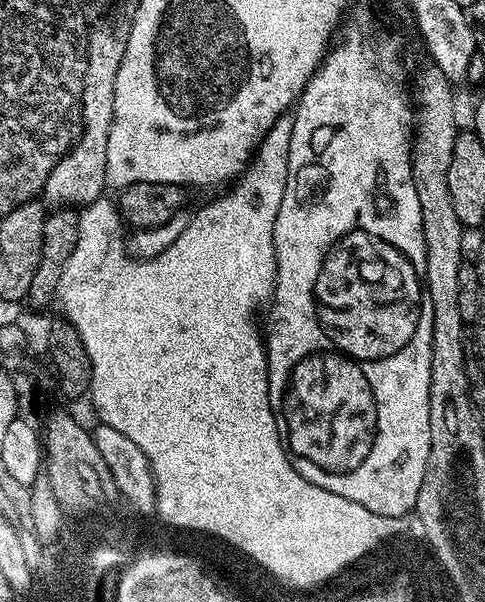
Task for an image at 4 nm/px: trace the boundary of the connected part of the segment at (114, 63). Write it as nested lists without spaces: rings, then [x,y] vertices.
[[[107,23],[101,24],[100,27],[93,28],[88,35],[86,32],[85,41],[86,37],[87,55],[85,51],[83,92],[79,94],[79,105],[81,108],[81,130],[79,132],[79,137],[76,139],[70,151],[66,151],[61,157],[61,161],[57,161],[57,165],[53,165],[49,177],[43,182],[41,192],[42,198],[55,209],[82,209],[99,196],[102,196],[105,191],[103,187],[106,188],[108,186],[107,174],[105,173],[105,145],[107,144],[107,137],[109,135],[109,129],[111,128],[111,106],[113,105],[113,93],[115,92],[115,74],[123,60],[125,43],[122,38],[118,39],[118,37],[115,36],[114,29]]]

